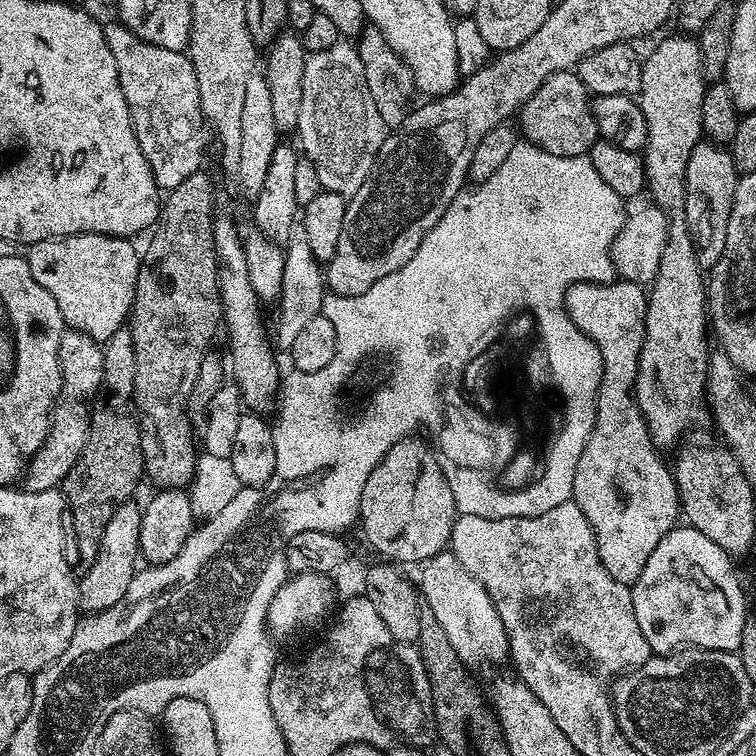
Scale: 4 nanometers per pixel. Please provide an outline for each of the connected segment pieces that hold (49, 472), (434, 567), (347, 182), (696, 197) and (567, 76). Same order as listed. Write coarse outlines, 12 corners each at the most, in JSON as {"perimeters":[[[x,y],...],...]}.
{"perimeters":[[[65,327],[60,394],[26,492],[63,485],[88,441],[88,399],[104,383],[104,350]],[[443,550],[418,591],[454,654],[509,659],[486,586]],[[351,43],[307,53],[296,132],[350,198],[386,129]],[[725,145],[686,162],[684,217],[696,261],[722,258],[737,179]],[[550,74],[521,105],[523,139],[583,156],[598,139],[589,90]]]}

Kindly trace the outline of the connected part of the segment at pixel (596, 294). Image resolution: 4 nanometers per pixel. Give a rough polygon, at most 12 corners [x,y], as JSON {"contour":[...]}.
{"contour":[[582,280],[564,311],[604,363],[574,470],[610,578],[682,516],[634,395],[645,289]]}

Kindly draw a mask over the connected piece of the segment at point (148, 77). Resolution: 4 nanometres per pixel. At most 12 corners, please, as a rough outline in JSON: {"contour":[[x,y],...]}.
{"contour":[[119,22],[106,46],[161,190],[201,171],[206,125],[184,52]]}

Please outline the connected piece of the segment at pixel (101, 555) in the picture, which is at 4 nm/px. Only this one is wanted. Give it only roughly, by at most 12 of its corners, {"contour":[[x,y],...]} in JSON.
{"contour":[[141,505],[118,506],[78,580],[81,613],[114,606],[138,571]]}

